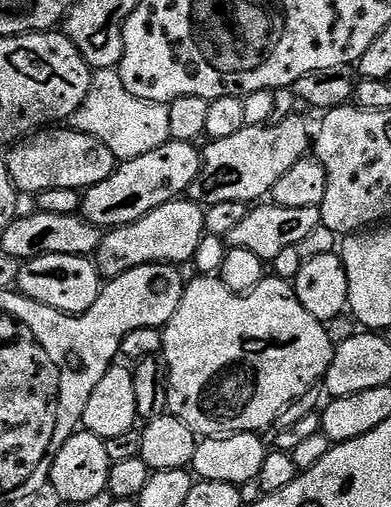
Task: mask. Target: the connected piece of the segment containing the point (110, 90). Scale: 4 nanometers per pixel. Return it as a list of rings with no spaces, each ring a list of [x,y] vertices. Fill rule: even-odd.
[[[113,68],[94,69],[89,94],[85,94],[85,102],[77,106],[69,124],[76,132],[104,143],[119,162],[141,158],[141,154],[150,154],[171,139],[169,104],[142,100],[129,94],[129,90],[125,90],[125,82],[121,82],[118,71]]]

